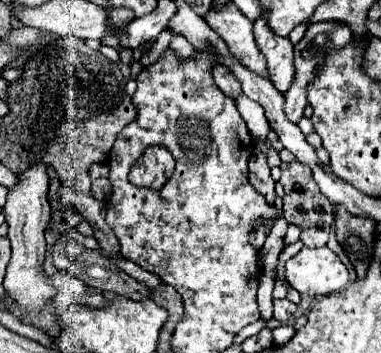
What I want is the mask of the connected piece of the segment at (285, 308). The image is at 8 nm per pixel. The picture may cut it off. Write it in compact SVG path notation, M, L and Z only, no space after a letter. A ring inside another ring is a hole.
M283 298L283 300L273 300L273 306L275 306L273 318L279 320L279 322L287 322L287 320L291 320L293 314L297 312L297 304L289 302L287 298Z

